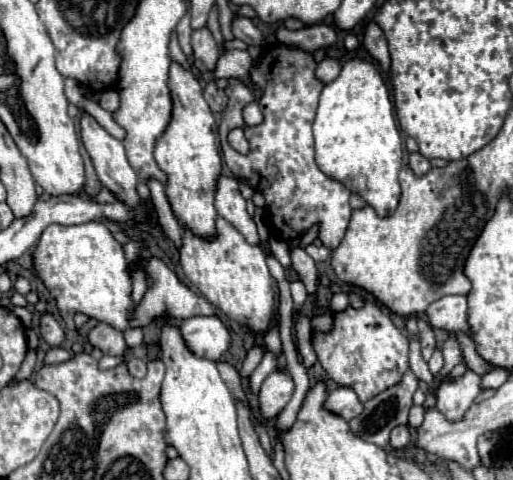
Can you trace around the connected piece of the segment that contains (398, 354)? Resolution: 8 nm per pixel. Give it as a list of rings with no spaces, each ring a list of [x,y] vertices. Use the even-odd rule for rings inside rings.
[[[368,301],[362,309],[348,307],[344,313],[336,313],[334,329],[330,333],[314,333],[312,345],[328,377],[338,385],[352,387],[362,403],[400,383],[408,369],[406,335],[402,335],[392,319],[372,301]]]

